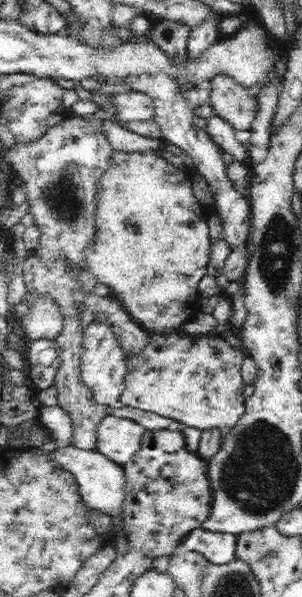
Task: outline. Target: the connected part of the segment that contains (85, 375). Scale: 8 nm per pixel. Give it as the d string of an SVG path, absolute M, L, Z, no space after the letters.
M94 320L83 329L79 360L79 380L88 388L92 402L98 406L107 406L120 399L125 390L124 350L116 341L116 337L108 325Z

